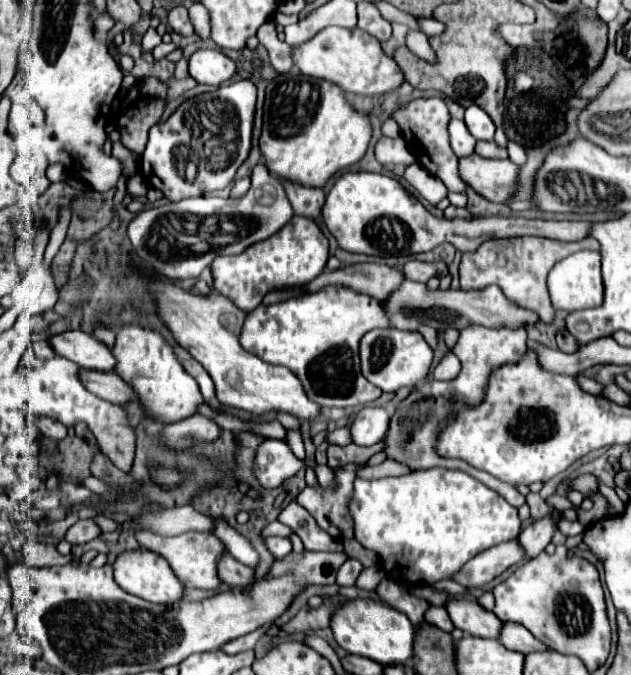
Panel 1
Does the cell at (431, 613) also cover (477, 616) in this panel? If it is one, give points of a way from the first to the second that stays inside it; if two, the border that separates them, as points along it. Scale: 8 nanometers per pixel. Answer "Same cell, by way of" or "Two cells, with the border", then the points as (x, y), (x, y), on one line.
Two cells, with the border (445, 606), (446, 610), (448, 611), (450, 620), (454, 623), (455, 627)

